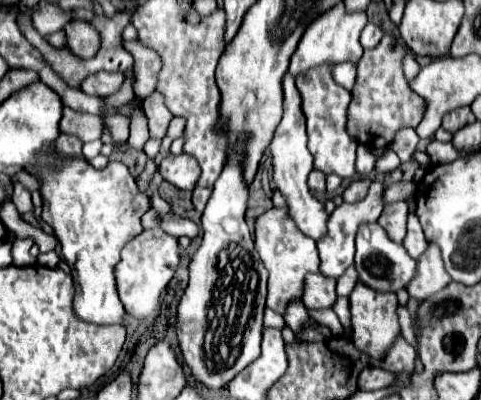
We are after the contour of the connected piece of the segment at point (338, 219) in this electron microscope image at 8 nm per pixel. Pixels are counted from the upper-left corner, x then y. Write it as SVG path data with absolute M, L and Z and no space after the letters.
M373 181L371 187L369 187L369 193L363 201L359 203L341 203L339 207L335 207L335 211L329 215L329 221L327 221L327 233L325 237L321 237L317 241L317 249L319 249L319 257L321 257L321 273L327 275L327 277L341 277L345 273L345 269L349 265L353 265L353 239L355 239L355 233L359 229L359 225L363 223L375 223L379 219L383 211L383 194L385 187L381 181Z

